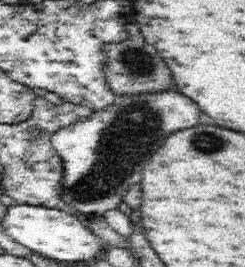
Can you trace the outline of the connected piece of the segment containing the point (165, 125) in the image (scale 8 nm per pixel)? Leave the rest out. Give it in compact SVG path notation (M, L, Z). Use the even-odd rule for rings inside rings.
M178 90L142 92L118 96L112 106L104 108L102 112L94 112L88 120L58 130L52 135L51 141L63 164L64 188L61 192L61 201L87 217L103 215L106 210L118 208L130 186L140 182L144 166L148 164L150 156L158 150L158 146L164 142L164 138L176 130L200 124L203 113L194 100L180 94Z

